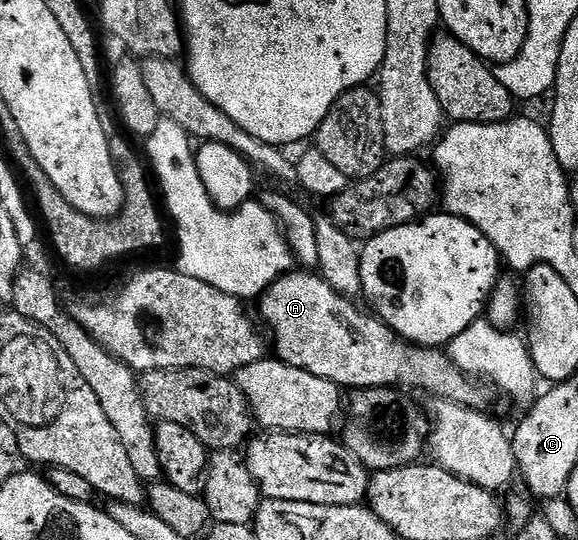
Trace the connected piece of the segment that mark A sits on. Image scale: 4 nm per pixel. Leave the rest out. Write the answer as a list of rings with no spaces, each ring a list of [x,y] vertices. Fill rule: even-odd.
[[[294,270],[287,276],[280,276],[280,278],[269,287],[269,291],[264,293],[260,297],[259,303],[261,303],[261,320],[260,323],[267,329],[269,327],[268,335],[271,337],[271,348],[275,351],[276,359],[287,362],[291,366],[299,366],[299,370],[307,370],[307,374],[315,374],[315,378],[327,378],[331,382],[341,385],[345,390],[356,390],[359,388],[388,388],[390,386],[402,386],[401,384],[407,384],[411,388],[422,388],[425,392],[430,392],[430,397],[437,397],[439,399],[450,400],[453,403],[463,404],[468,408],[480,409],[481,404],[481,392],[476,388],[474,381],[465,373],[459,370],[459,366],[455,366],[455,362],[449,355],[447,355],[441,348],[423,348],[408,340],[402,340],[400,336],[396,336],[391,329],[387,327],[385,323],[377,319],[376,315],[370,314],[368,311],[360,312],[356,308],[354,301],[347,296],[341,296],[329,285],[320,274],[314,274],[309,270]]]

